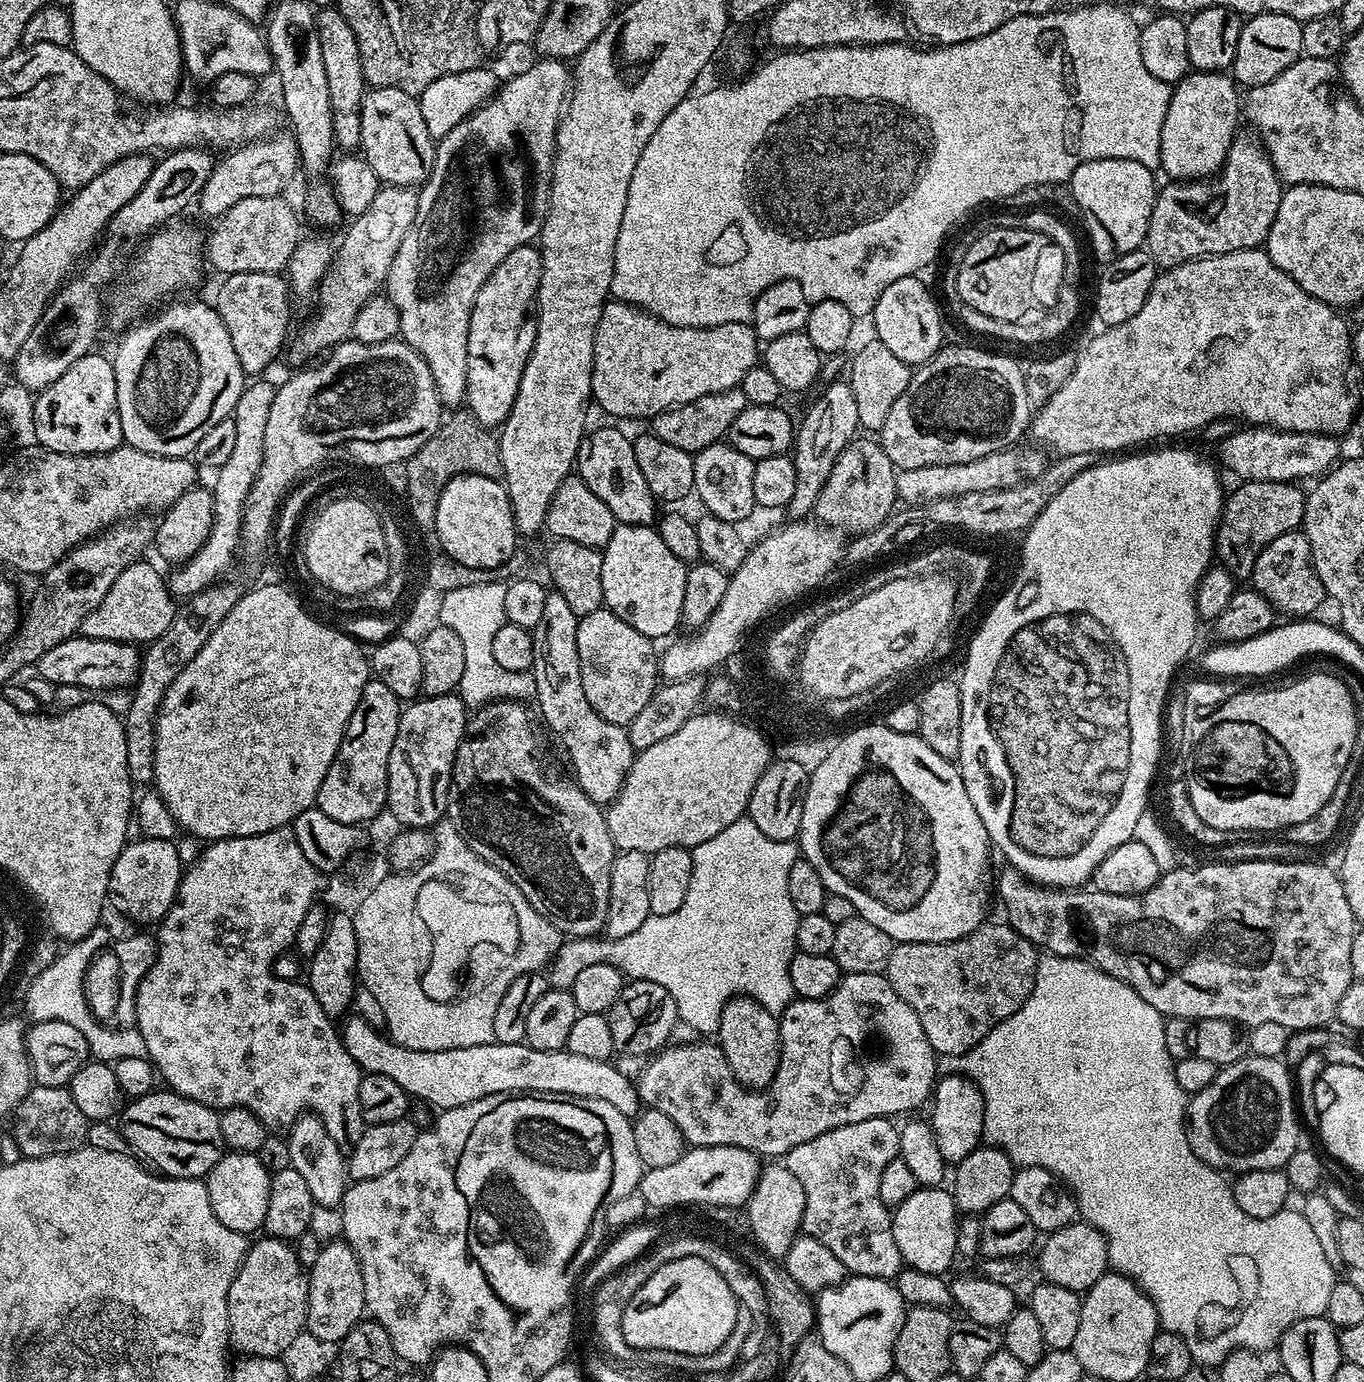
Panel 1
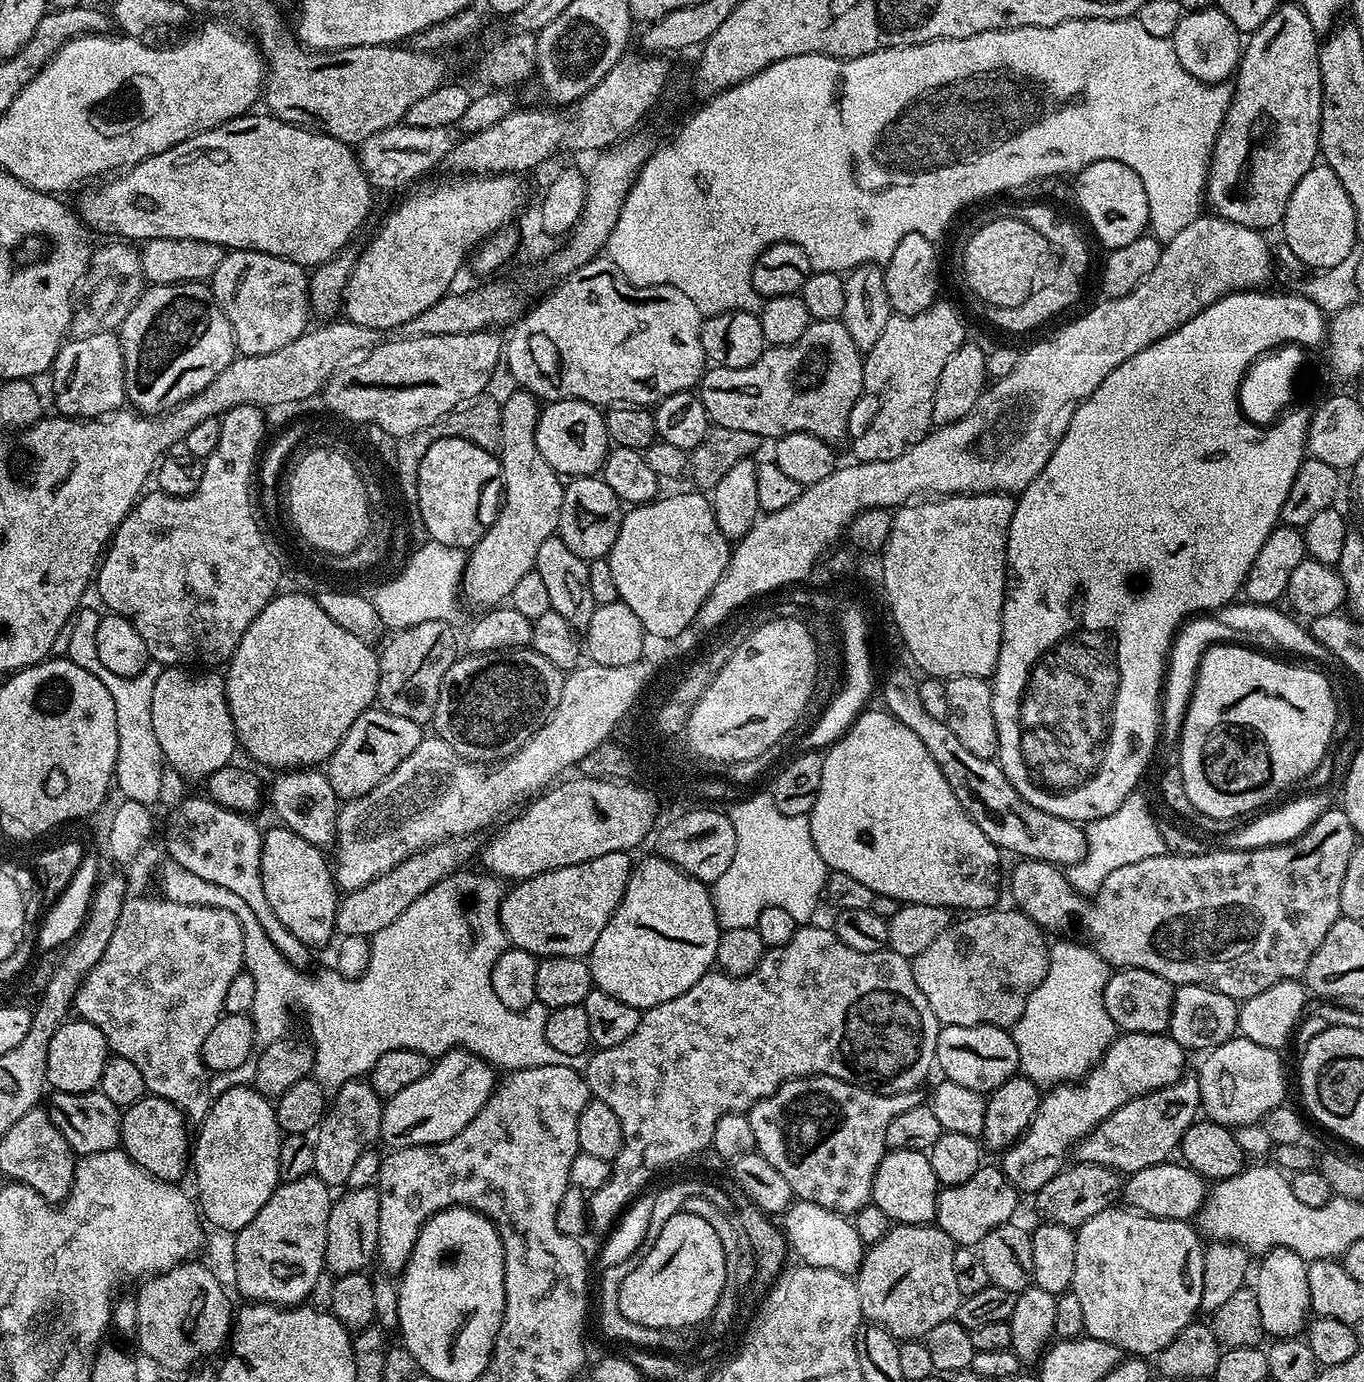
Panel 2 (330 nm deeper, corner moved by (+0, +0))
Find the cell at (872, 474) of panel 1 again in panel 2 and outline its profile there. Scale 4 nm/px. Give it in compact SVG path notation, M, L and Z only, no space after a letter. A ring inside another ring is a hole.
M843 319L813 320L798 342L784 348L765 347L754 366L746 366L742 370L709 367L700 378L698 395L702 406L708 411L709 421L715 427L750 430L750 434L761 438L809 432L814 434L814 438L822 438L822 442L839 446L844 439L849 439L848 423L852 420L852 411L860 395L866 392L864 378L864 356L860 348L854 346L854 338L850 338L850 330L846 330Z

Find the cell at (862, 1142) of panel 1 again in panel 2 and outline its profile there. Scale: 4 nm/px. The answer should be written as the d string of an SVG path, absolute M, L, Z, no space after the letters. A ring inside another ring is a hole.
M798 1076L796 1079L787 1080L785 1084L778 1086L778 1090L774 1094L759 1100L755 1106L748 1109L746 1115L750 1122L750 1130L754 1130L755 1151L764 1156L766 1162L770 1162L770 1166L774 1166L774 1170L778 1170L778 1174L782 1174L782 1178L786 1178L786 1182L790 1182L793 1197L806 1202L814 1202L826 1210L834 1210L841 1214L854 1214L866 1207L867 1204L872 1203L874 1174L886 1151L886 1126L890 1126L890 1122L894 1122L894 1118L898 1114L910 1110L910 1106L925 1103L926 1096L925 1093L924 1096L922 1093L923 1091L917 1090L915 1092L899 1092L893 1096L888 1096L884 1092L873 1092L870 1088L863 1088L857 1084L851 1084L830 1076Z

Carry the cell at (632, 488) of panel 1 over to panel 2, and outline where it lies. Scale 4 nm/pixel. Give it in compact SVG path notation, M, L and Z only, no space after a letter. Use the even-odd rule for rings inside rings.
M563 399L545 403L541 407L538 426L536 427L536 441L542 458L546 458L549 466L564 478L597 475L603 469L604 459L608 457L610 447L604 417L605 413L597 405L587 404L584 400Z

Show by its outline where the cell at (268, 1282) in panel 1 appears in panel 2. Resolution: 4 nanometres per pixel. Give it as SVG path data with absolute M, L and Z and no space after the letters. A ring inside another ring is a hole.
M316 1175L303 1176L297 1180L285 1180L277 1184L274 1194L262 1206L262 1210L245 1228L235 1233L234 1267L237 1271L235 1291L244 1295L248 1302L300 1306L311 1297L318 1276L325 1269L327 1218L334 1201L330 1188Z

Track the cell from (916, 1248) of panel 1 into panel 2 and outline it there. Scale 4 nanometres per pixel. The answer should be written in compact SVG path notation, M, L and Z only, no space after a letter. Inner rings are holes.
M914 1150L885 1151L874 1174L872 1203L896 1224L930 1224L936 1219L938 1185L927 1155Z

